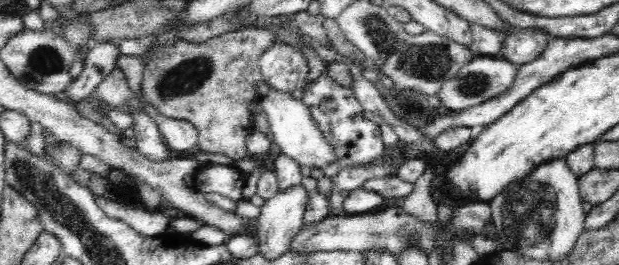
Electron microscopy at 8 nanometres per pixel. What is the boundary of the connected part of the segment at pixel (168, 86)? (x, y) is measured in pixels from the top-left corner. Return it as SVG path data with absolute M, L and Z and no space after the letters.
M249 27L223 33L209 38L207 42L189 41L177 38L176 42L163 42L149 56L142 73L142 101L149 103L157 113L165 117L181 119L195 125L198 130L198 143L201 152L225 154L236 161L248 158L246 138L256 130L252 122L253 113L249 107L256 102L256 88L263 84L258 60L261 54L275 43L275 35L267 29Z

